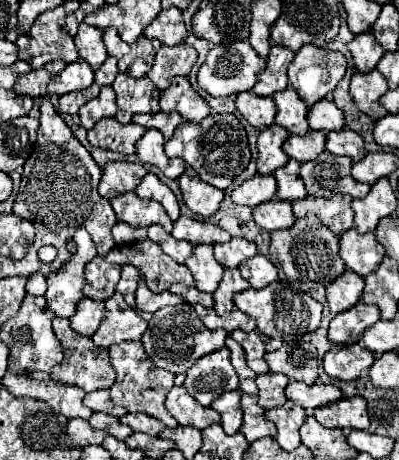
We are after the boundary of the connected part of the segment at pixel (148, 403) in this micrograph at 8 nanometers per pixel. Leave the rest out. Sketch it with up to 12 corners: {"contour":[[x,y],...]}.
{"contour":[[140,340],[110,348],[110,396],[126,412],[178,426],[164,408],[174,374]]}

